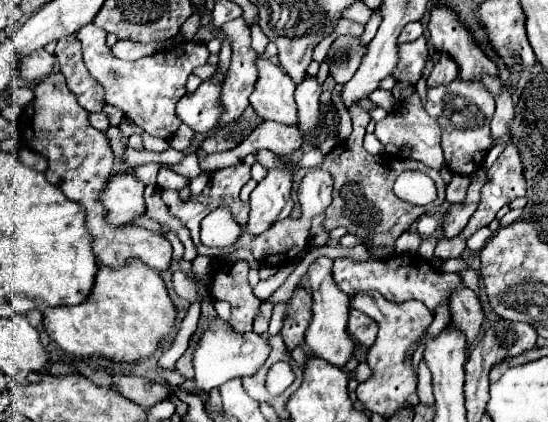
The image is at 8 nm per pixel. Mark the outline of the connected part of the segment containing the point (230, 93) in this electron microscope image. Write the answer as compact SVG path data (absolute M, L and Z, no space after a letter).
M243 17L216 28L216 32L229 36L232 49L231 70L221 92L221 104L225 108L221 124L227 124L237 120L249 106L249 96L259 76L259 72L255 72L255 60L259 56L252 50L250 30Z

